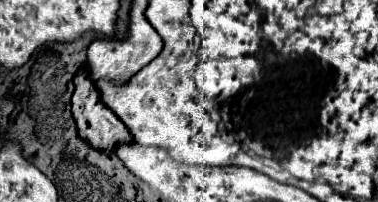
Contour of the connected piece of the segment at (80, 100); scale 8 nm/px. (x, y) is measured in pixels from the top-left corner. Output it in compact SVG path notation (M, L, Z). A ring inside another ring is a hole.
M82 69L74 77L74 83L76 83L76 91L72 95L72 117L78 125L78 137L84 139L90 147L98 151L106 151L106 153L114 153L116 147L120 145L134 143L134 137L126 129L126 125L98 99L98 89L94 83L90 83L90 79L86 79L86 69Z

